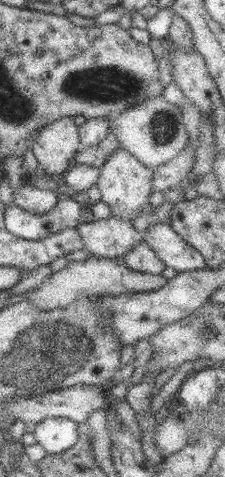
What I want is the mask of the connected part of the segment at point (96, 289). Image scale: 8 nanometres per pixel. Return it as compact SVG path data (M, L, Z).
M90 257L84 261L70 262L61 270L51 273L47 280L41 281L32 291L22 295L19 300L31 301L35 307L49 311L62 309L72 303L74 299L84 295L119 296L120 294L151 292L167 284L168 279L161 275L147 274L130 269L126 265L119 265L117 261Z

